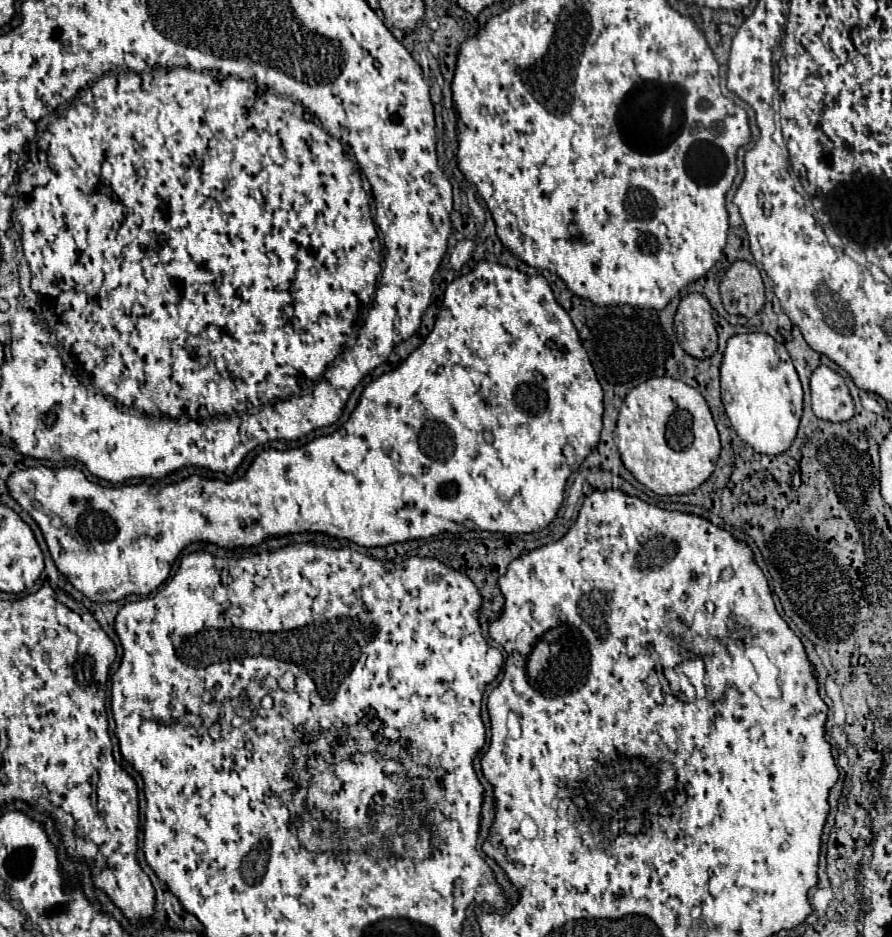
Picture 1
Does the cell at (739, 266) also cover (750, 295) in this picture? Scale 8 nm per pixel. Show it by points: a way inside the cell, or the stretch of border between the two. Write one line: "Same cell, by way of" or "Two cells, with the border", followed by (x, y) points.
Same cell, by way of (750, 279)

